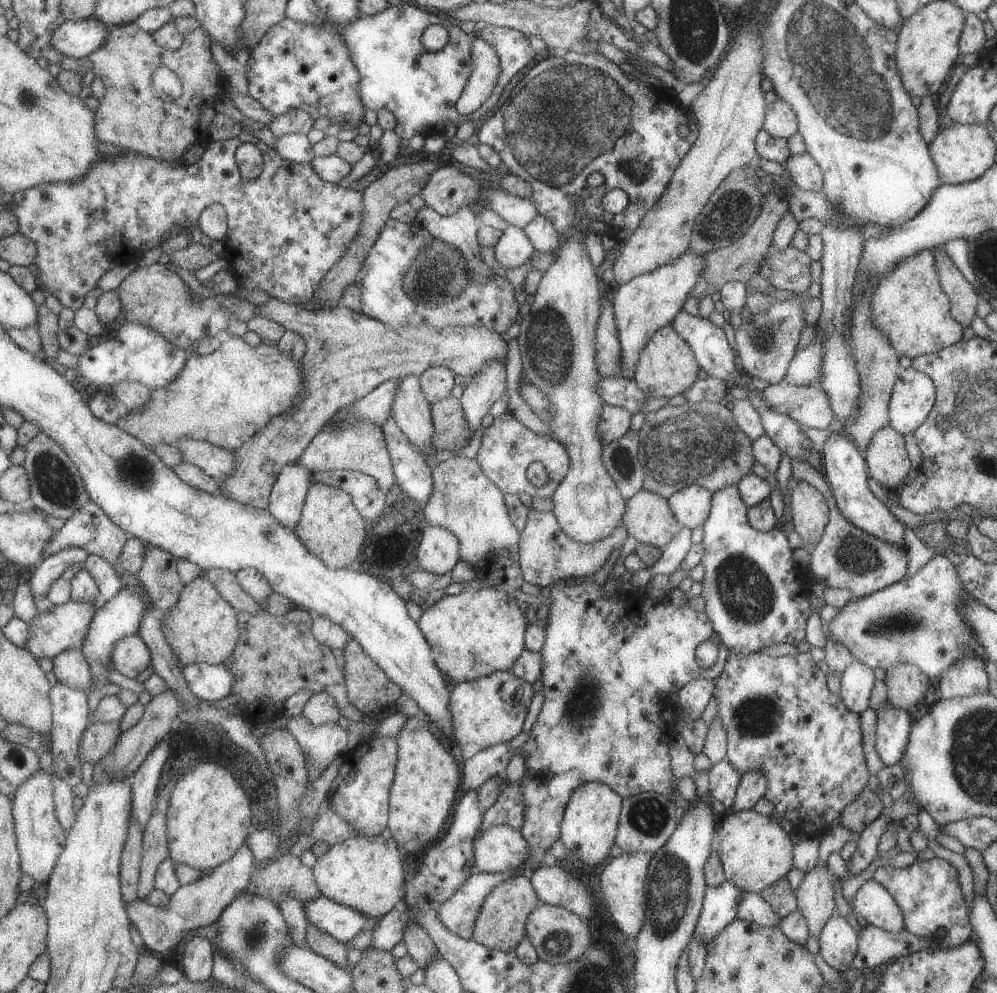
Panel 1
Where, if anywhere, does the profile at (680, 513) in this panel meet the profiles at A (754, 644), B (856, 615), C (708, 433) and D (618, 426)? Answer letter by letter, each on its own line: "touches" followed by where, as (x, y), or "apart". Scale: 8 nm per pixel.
A: touches (709, 509)
B: apart
C: touches (691, 484)
D: apart

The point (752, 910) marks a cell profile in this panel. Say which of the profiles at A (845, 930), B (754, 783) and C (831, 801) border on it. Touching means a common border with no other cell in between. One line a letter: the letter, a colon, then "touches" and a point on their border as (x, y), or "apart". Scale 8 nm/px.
A: apart
B: apart
C: apart

